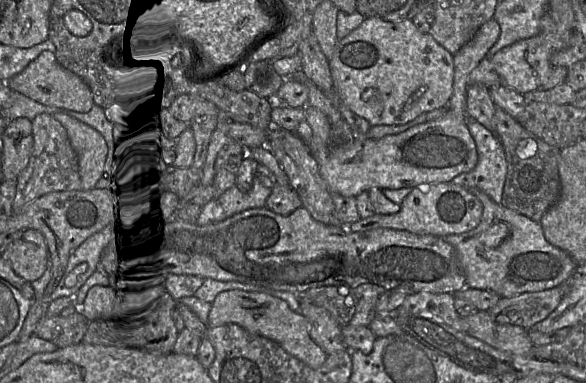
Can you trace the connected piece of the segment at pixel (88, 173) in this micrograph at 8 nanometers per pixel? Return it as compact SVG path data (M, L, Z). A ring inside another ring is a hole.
M64 112L54 113L53 116L66 129L70 143L78 156L82 190L96 188L100 178L109 171L108 139L91 126Z

